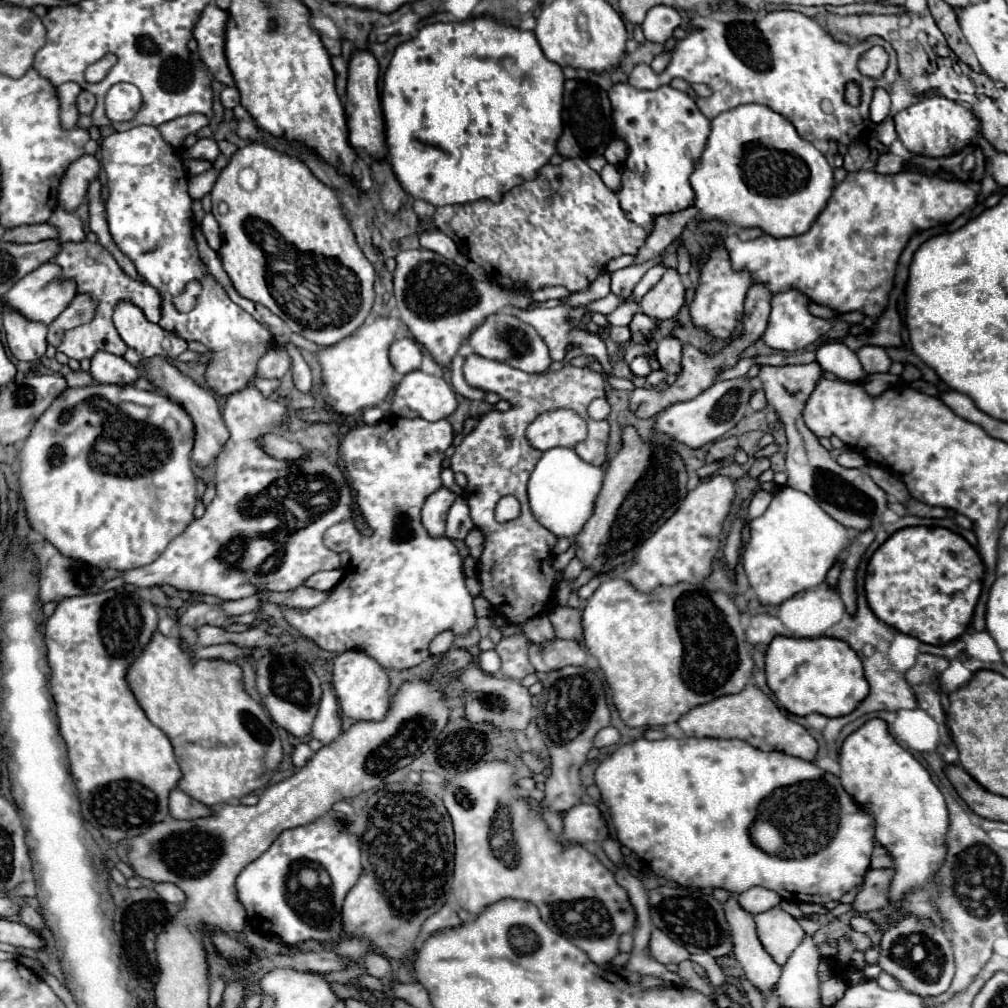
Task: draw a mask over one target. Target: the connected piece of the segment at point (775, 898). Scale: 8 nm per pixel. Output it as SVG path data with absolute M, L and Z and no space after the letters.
M753 887L745 893L739 893L737 901L741 903L741 907L745 911L749 911L751 915L757 915L757 913L763 913L763 911L769 911L769 909L777 907L781 903L781 895L773 893L771 889Z

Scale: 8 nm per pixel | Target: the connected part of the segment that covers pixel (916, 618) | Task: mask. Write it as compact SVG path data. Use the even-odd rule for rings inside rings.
M905 527L871 557L865 591L869 607L881 621L923 643L943 645L969 629L983 575L979 553L959 533L943 527Z

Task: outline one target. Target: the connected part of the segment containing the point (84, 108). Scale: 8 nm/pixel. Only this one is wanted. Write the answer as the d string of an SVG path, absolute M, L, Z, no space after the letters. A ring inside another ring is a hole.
M81 91L79 99L77 99L77 107L79 107L79 113L93 113L93 107L95 107L95 97L93 93L89 91Z

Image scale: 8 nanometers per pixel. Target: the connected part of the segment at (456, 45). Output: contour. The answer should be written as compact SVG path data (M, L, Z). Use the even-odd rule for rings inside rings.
M475 17L467 21L455 21L455 23L429 23L425 25L417 37L401 43L383 77L383 93L381 93L381 109L385 119L385 145L387 145L387 157L389 165L405 189L407 195L413 199L423 199L435 207L443 205L457 205L457 203L471 203L479 199L491 199L499 201L503 193L513 189L515 185L521 185L525 181L533 181L543 165L549 163L551 155L555 153L557 139L563 133L563 121L561 121L561 103L563 103L563 71L557 63L549 61L543 55L543 49L537 43L537 37L533 31L521 31L511 25L501 25L493 17Z

